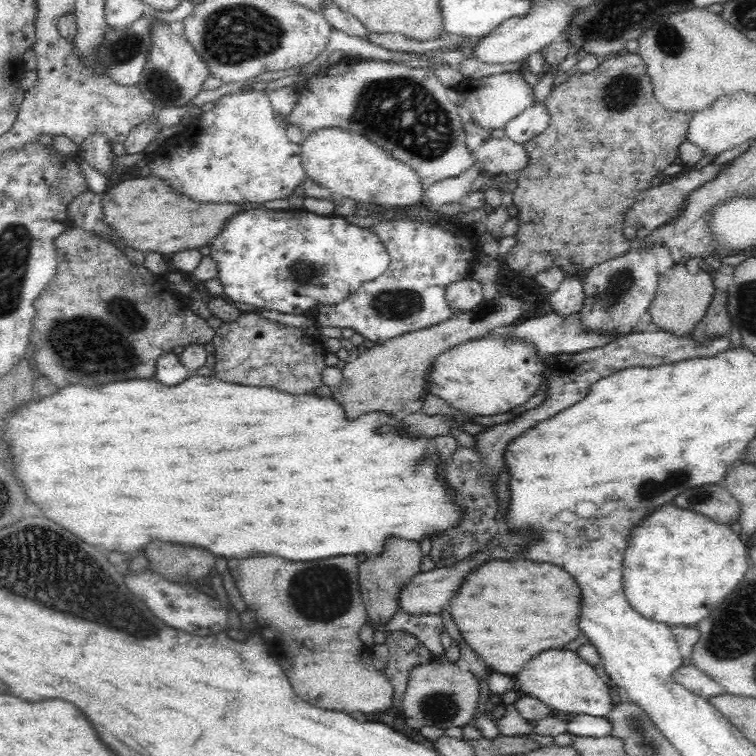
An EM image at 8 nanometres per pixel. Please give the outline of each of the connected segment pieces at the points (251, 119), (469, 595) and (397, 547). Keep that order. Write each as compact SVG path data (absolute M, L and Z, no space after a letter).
M255 90L254 92L232 93L229 96L222 96L214 101L214 108L203 113L196 124L192 126L192 130L182 132L182 136L174 136L170 138L170 142L166 144L166 152L164 146L160 146L154 153L148 154L139 164L140 167L149 166L151 175L158 174L158 178L170 178L170 182L174 182L174 186L178 186L178 190L182 190L182 194L190 194L190 198L198 198L198 202L222 202L235 204L246 204L246 206L254 206L254 204L262 204L269 201L287 201L287 197L293 192L297 185L302 184L306 178L302 159L300 156L301 149L299 144L293 144L286 136L286 130L282 122L279 120L278 110L272 106L268 94L264 90Z
M490 561L465 578L449 602L448 612L462 640L484 658L490 668L502 674L516 674L520 666L536 654L562 648L562 644L581 635L576 614L582 594L581 588L578 590L576 586L573 576L548 562Z
M390 538L383 552L373 556L364 556L364 562L361 558L358 564L359 592L366 605L367 617L379 627L389 623L390 618L400 612L401 607L397 606L398 594L416 574L421 573L420 565L423 554L420 541L402 542L402 540L404 539Z

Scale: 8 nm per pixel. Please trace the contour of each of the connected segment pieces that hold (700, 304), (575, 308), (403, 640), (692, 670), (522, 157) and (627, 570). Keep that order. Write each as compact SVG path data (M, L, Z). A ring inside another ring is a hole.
M679 260L664 275L659 275L654 300L647 310L650 314L650 322L653 322L659 330L670 331L678 337L690 334L696 323L702 320L712 302L716 290L713 277L713 273L706 268L696 276L692 276L686 270L684 261Z
M567 275L548 300L554 313L568 317L580 312L585 298L580 275Z
M406 631L387 632L385 644L390 651L390 661L384 671L393 687L392 703L401 702L412 668L434 657L413 634Z
M682 665L672 674L675 683L682 684L685 690L704 699L725 694L720 683L705 674L700 668L690 665Z
M506 136L484 139L472 154L475 160L482 163L483 171L489 175L501 172L515 175L527 161L523 146Z
M668 504L646 518L632 534L632 542L626 550L626 558L623 558L626 598L641 616L650 621L670 626L695 626L708 618L710 612L742 582L751 564L747 550L740 534L734 533L729 524L717 523L704 514Z

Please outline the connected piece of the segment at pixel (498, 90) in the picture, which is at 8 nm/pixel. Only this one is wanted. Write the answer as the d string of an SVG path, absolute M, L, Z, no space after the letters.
M518 70L480 79L466 79L456 88L453 97L458 107L466 107L473 120L490 131L495 128L504 129L510 120L530 109L534 104L533 88L530 88L521 71Z

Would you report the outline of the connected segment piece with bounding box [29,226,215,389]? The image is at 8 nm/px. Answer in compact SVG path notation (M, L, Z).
M71 226L66 229L60 236L54 240L56 245L56 253L58 255L57 273L54 273L52 280L42 290L42 294L34 300L34 307L36 307L36 313L34 313L32 320L32 329L30 329L30 340L34 342L34 349L32 354L33 364L36 367L38 374L44 374L50 377L50 380L57 386L62 388L68 385L84 384L84 386L94 386L94 384L102 384L102 382L114 382L114 380L132 380L132 378L154 378L156 364L158 358L162 355L173 353L176 347L186 347L192 344L202 345L213 342L215 336L215 330L210 328L207 320L204 320L198 315L195 315L190 310L189 306L180 298L175 302L175 297L178 297L178 293L174 294L170 298L164 296L148 296L148 294L154 294L154 292L162 292L160 288L154 290L160 282L166 282L162 276L152 274L144 268L134 268L128 264L128 260L124 258L124 255L118 254L119 250L116 250L112 243L98 238L92 232L82 230L80 227Z

